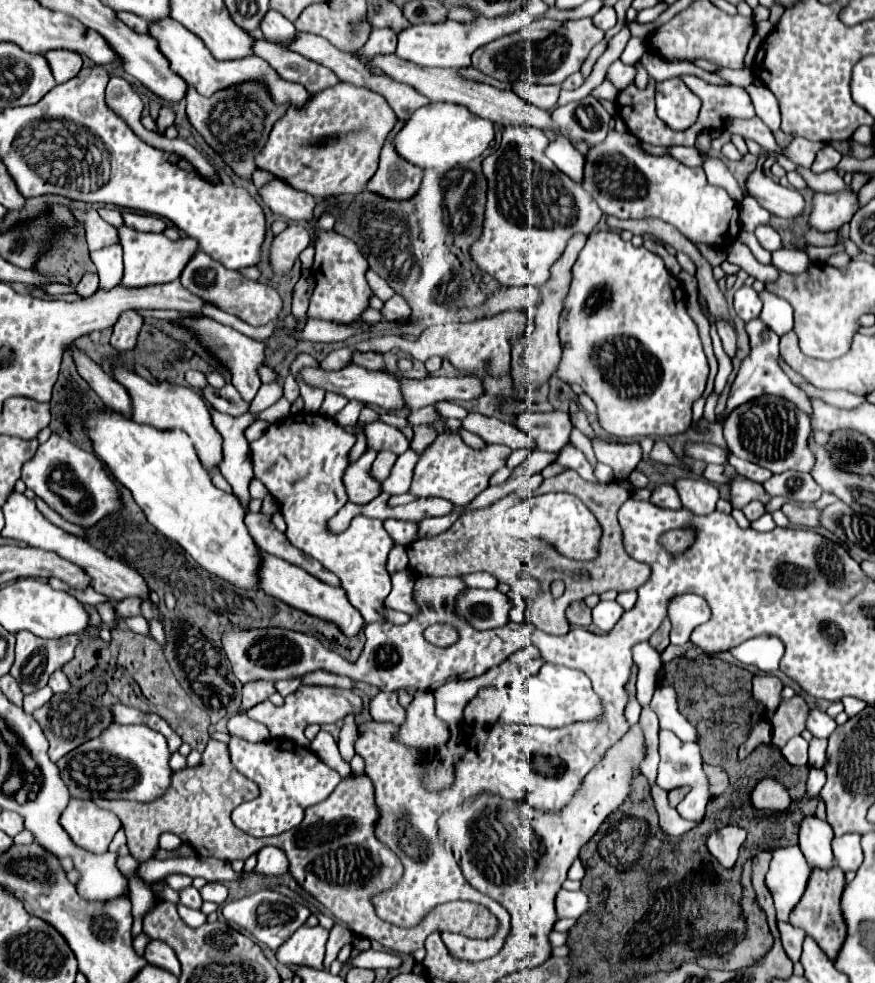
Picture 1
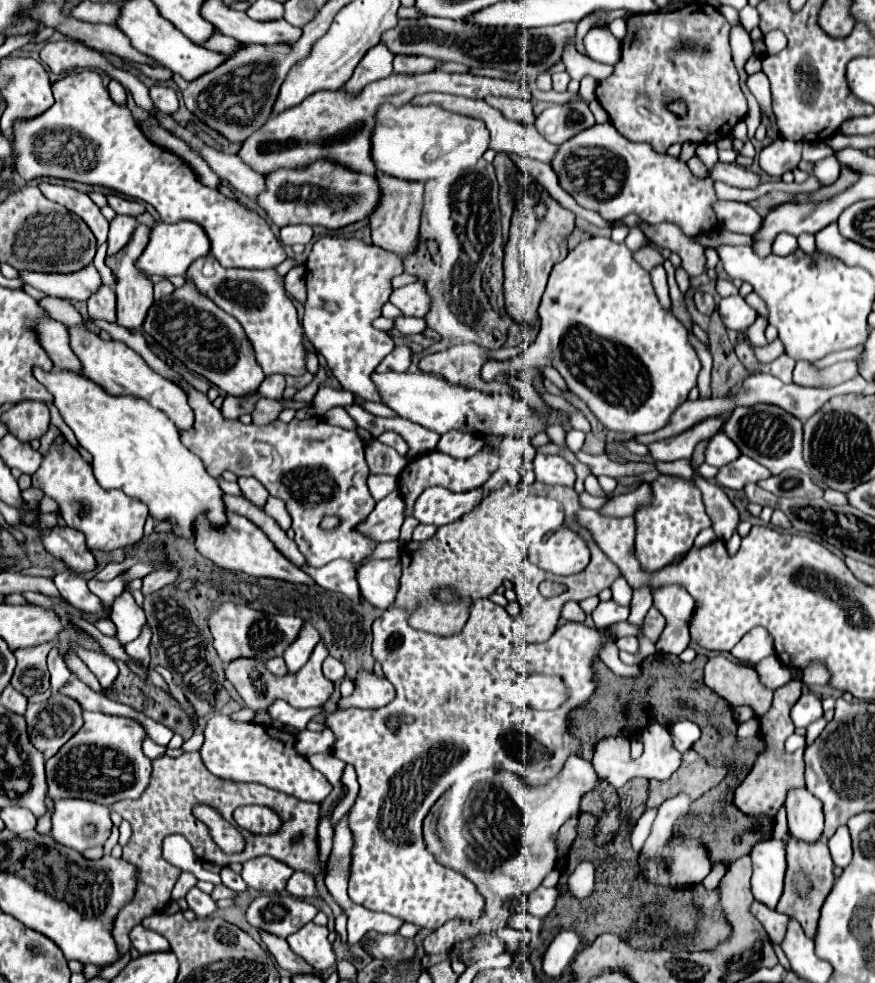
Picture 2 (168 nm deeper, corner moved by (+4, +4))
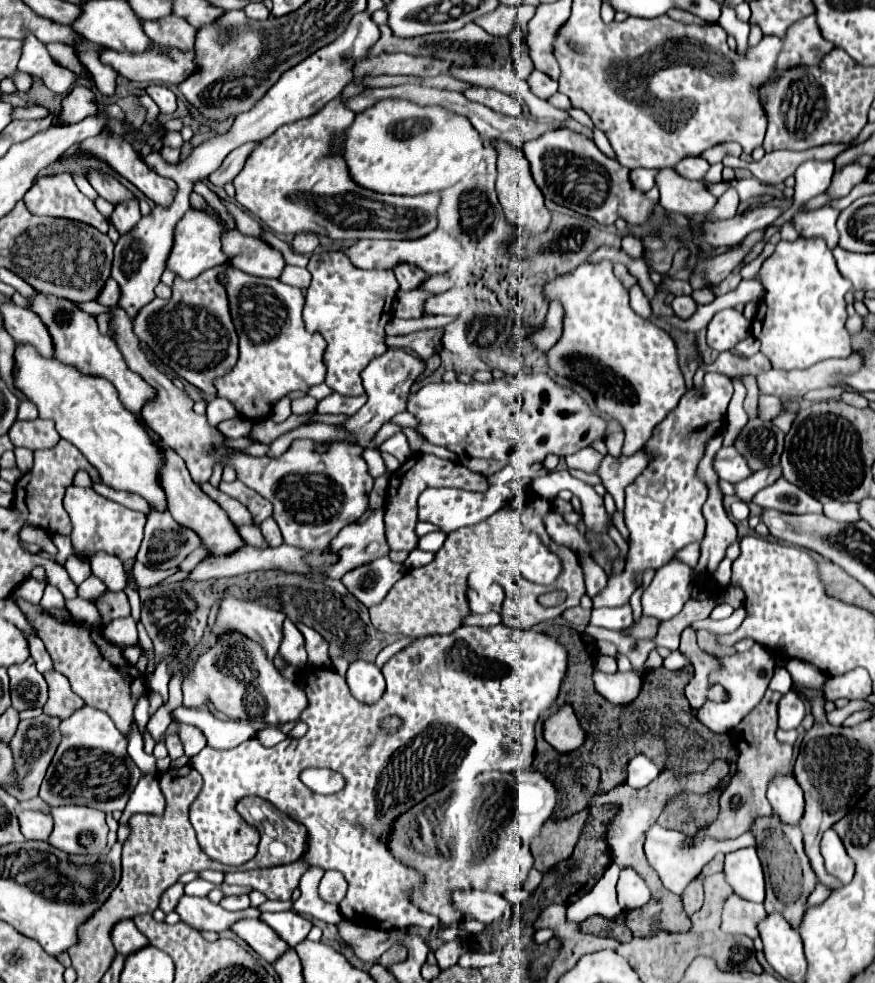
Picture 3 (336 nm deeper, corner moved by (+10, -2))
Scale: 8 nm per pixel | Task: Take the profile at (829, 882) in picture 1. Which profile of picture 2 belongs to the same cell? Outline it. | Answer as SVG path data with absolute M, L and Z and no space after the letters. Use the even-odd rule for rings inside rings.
M790 836L786 840L786 846L788 846L788 876L784 882L784 894L782 894L776 910L780 914L786 914L786 916L798 920L802 924L806 936L814 938L818 932L820 908L834 886L834 874L832 874L834 862L832 862L826 842L822 842L822 840L814 842L814 844L806 844L806 842L800 842Z

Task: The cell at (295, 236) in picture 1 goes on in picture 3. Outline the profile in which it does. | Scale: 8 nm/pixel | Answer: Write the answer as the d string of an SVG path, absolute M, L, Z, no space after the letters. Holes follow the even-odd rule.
M298 234L292 242L294 252L298 254L310 254L320 246L320 238L316 234Z

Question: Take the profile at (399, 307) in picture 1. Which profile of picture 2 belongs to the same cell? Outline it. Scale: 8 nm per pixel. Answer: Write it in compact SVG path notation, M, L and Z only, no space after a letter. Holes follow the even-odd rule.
M414 282L414 284L408 284L408 286L402 286L402 288L394 290L392 296L390 296L390 302L402 314L418 316L418 318L422 318L428 312L428 306L430 306L430 298L424 292L422 282Z

